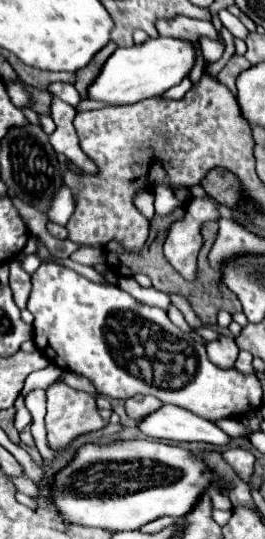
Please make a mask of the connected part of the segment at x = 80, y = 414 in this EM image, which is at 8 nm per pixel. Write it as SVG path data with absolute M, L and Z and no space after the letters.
M55 382L47 390L47 414L45 414L45 426L47 426L47 440L51 450L61 452L65 450L73 440L77 440L83 434L97 432L107 426L107 422L99 416L99 410L95 406L95 398L83 390L75 390L67 386L65 382Z

